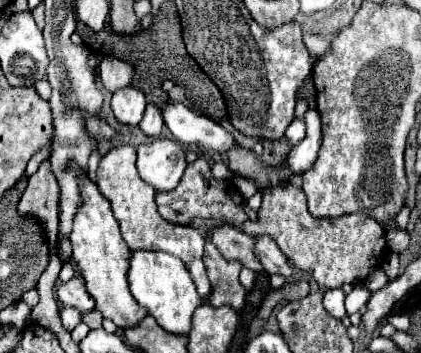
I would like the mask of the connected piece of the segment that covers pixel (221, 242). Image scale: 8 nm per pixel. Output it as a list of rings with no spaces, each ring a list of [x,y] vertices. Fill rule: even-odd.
[[[230,225],[214,227],[208,233],[210,233],[208,239],[218,247],[218,251],[222,251],[222,257],[238,259],[244,267],[248,267],[252,271],[262,271],[260,261],[252,253],[254,239],[250,235],[240,233],[238,229],[234,229]]]

